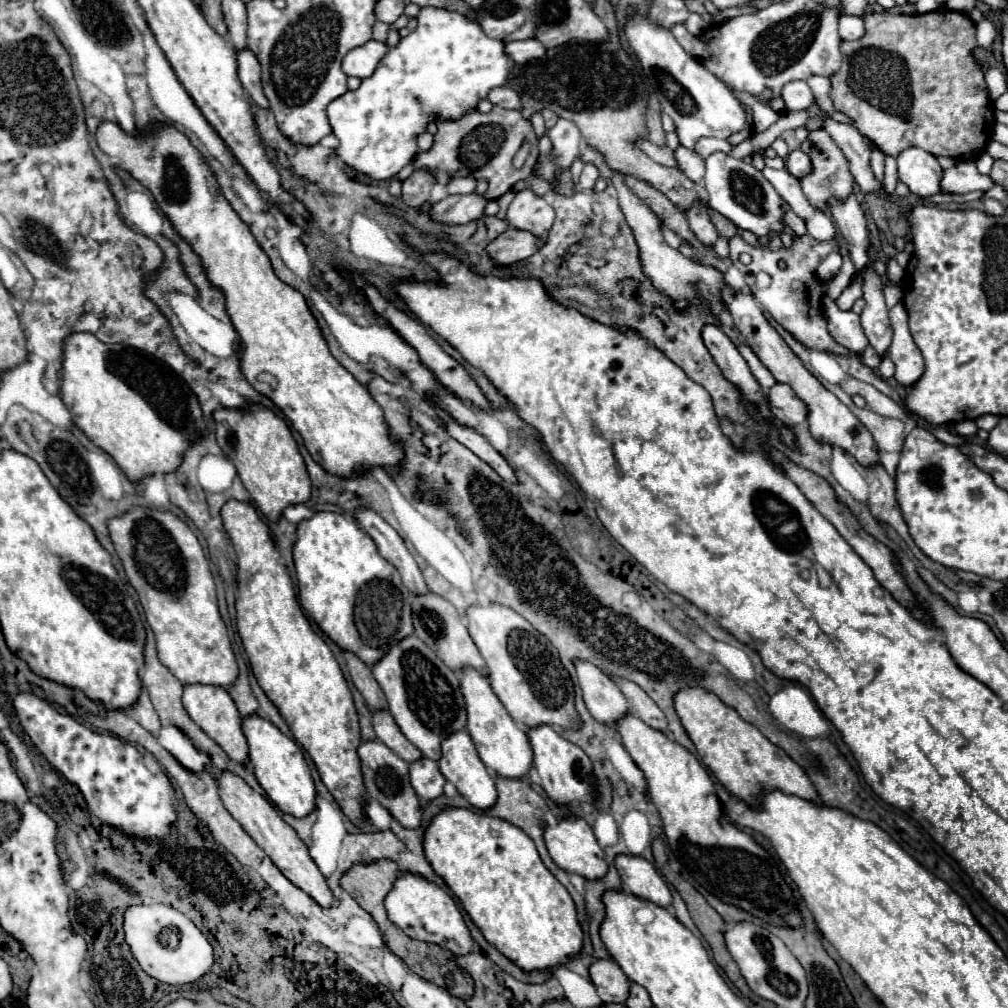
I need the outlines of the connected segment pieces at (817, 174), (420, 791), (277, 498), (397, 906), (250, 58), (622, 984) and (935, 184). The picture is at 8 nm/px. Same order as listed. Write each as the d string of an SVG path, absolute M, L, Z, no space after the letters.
M823 129L809 131L809 137L801 143L799 149L805 151L813 163L813 171L809 175L805 175L805 179L801 179L801 191L809 199L809 205L817 211L827 211L831 199L845 203L845 199L853 193L853 177L849 173L847 159L843 157L841 149L833 143L829 133Z
M421 757L413 763L409 763L409 777L411 777L413 789L425 801L431 801L443 793L445 777L441 775L437 761L433 761L433 759Z
M249 403L243 409L219 407L213 411L213 421L219 447L233 461L251 499L269 519L275 521L287 505L309 499L311 481L303 457L299 455L289 425L281 417L261 403Z
M401 871L401 875L395 879L393 887L385 897L385 911L389 921L397 925L411 939L435 943L451 951L453 955L465 955L473 949L471 947L473 939L469 935L469 929L465 927L465 921L461 917L461 911L457 909L457 903L439 885L425 879L423 875Z
M239 51L237 53L237 61L239 61L239 79L245 87L245 91L249 93L249 99L253 101L255 107L269 107L269 101L263 95L263 87L261 87L261 65L255 59L255 55L251 51Z
M597 959L589 967L589 975L603 1003L625 1003L629 979L613 959Z
M909 147L897 155L897 175L899 181L905 183L911 193L919 197L939 193L941 167L937 159L917 147Z

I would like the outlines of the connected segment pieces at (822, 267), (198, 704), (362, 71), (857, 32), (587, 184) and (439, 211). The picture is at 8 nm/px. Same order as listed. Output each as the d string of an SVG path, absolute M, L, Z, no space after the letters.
M828 255L817 267L816 273L820 279L831 281L842 266L841 255Z
M185 685L183 687L183 705L189 713L189 717L215 741L223 747L223 751L237 763L243 763L247 757L247 741L241 731L241 715L227 693L227 689L217 687L217 685Z
M371 39L365 45L355 47L345 55L343 71L351 77L367 79L377 69L377 63L381 63L381 59L385 57L385 51L387 51L385 43Z
M841 15L839 17L839 35L841 39L859 39L865 33L863 19L853 15Z
M585 165L583 173L581 173L581 179L579 179L579 187L581 189L593 189L597 177L599 177L599 171L593 165Z
M449 195L437 203L431 203L429 215L433 221L443 225L461 225L471 223L483 215L487 199L473 195Z

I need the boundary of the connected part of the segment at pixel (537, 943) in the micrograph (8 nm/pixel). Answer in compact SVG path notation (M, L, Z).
M465 807L441 809L425 829L425 857L483 937L523 971L551 969L579 953L583 933L567 889L543 865L535 843L513 823Z

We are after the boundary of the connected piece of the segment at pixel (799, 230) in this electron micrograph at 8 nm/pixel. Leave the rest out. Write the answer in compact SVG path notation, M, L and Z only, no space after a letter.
M785 203L783 205L785 209L787 209L787 213L785 213L785 223L787 223L787 227L797 235L797 237L801 237L801 235L807 235L807 227L805 227L805 221L801 219L801 217L797 217L791 209L789 209L789 205Z

